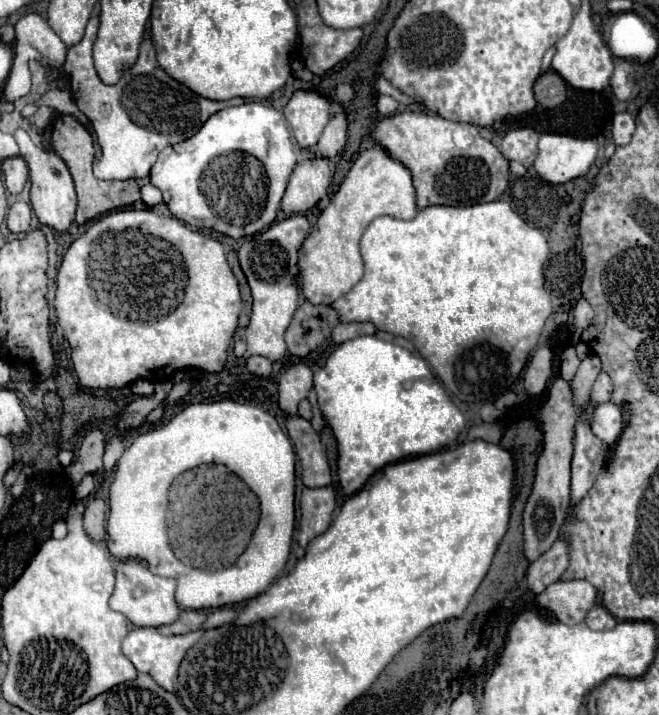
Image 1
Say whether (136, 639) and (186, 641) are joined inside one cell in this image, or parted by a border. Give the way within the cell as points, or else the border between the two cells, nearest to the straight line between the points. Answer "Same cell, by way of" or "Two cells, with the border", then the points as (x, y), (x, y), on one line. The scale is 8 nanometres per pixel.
Same cell, by way of (136, 638), (150, 642), (155, 650), (173, 643)

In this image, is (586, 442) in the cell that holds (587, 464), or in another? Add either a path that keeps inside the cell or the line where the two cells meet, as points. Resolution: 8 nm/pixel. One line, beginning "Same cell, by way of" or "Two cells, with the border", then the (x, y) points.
Same cell, by way of (578, 452)

